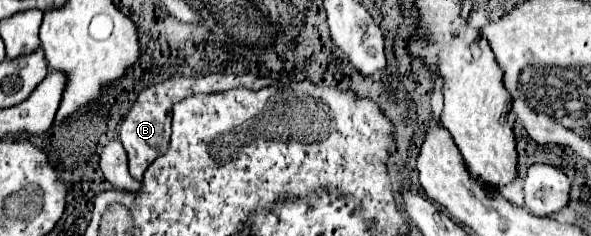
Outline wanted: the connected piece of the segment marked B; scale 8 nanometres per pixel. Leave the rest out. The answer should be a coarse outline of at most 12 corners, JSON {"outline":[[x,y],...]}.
{"outline":[[170,77],[142,89],[120,125],[130,175],[166,153],[174,101],[262,89],[270,77]]}

